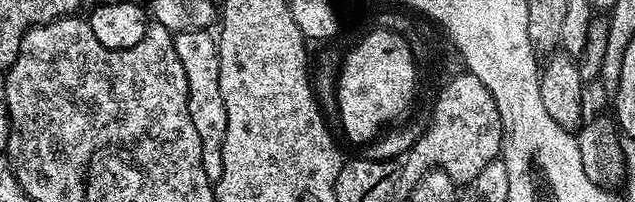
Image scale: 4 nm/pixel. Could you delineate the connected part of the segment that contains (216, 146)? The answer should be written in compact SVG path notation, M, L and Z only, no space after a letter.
M210 30L176 31L174 37L177 57L181 57L181 65L185 69L189 121L193 121L197 137L201 137L201 165L205 165L205 177L209 177L214 185L223 172L223 146L227 132L225 97L221 93L219 44Z

